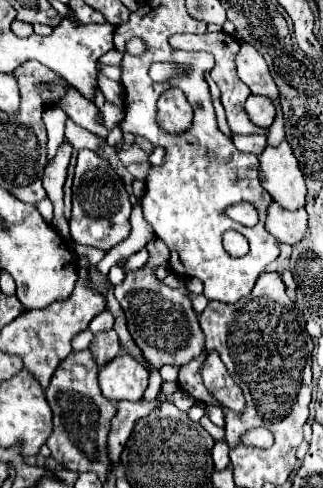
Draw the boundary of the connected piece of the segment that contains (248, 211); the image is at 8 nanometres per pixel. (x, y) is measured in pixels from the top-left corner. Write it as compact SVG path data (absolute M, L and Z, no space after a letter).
M239 203L239 205L231 205L229 209L225 209L225 215L231 217L233 221L251 227L253 223L257 223L257 211L251 203Z

